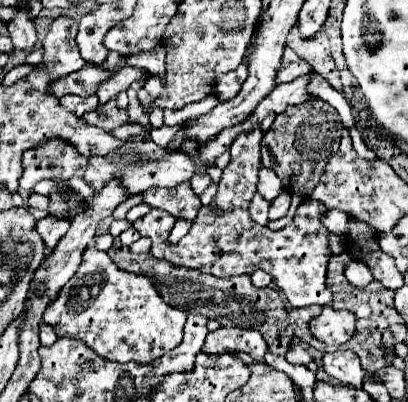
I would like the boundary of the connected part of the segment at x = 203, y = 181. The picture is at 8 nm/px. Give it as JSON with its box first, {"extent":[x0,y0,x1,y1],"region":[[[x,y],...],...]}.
{"extent":[190,174,211,196],"region":[[[208,174],[205,175],[197,175],[193,176],[190,180],[191,188],[193,192],[200,196],[207,188],[209,188],[209,184],[211,184],[211,178],[209,178]]]}

